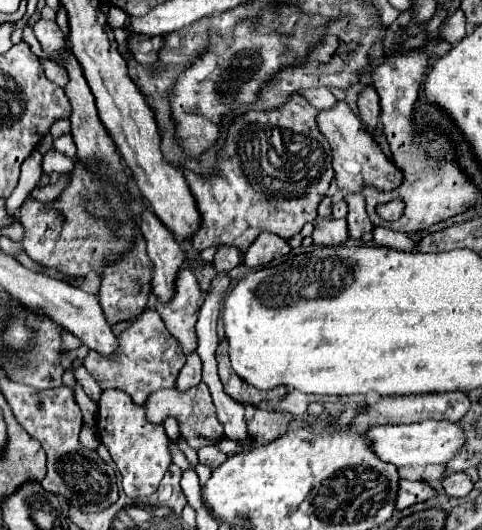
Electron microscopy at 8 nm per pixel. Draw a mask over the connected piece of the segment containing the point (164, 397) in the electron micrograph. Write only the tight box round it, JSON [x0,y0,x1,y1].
[147,383,223,451]

